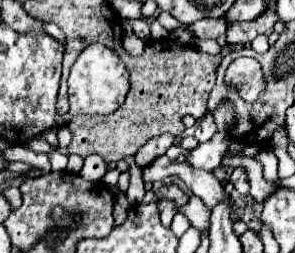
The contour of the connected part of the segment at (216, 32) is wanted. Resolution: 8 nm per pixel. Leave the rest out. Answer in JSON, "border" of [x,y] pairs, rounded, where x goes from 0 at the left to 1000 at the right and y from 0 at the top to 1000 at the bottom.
{"border":[[[688,71],[681,87],[647,95],[641,111],[647,111],[675,150],[715,150],[715,158],[736,158],[736,174],[742,174],[749,190],[769,182],[769,158],[763,158],[763,111],[769,111],[769,95],[756,87],[756,71],[742,71],[742,79]]]}

